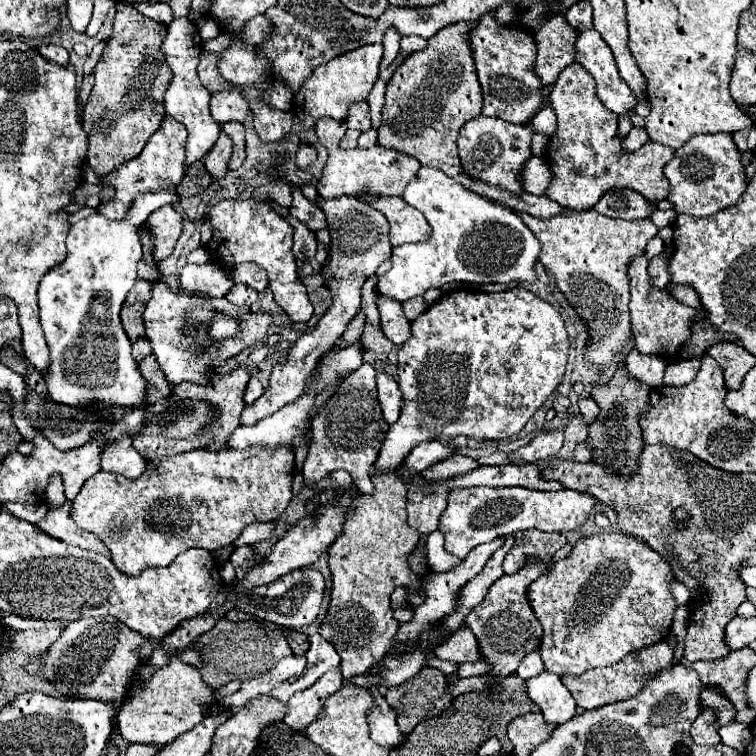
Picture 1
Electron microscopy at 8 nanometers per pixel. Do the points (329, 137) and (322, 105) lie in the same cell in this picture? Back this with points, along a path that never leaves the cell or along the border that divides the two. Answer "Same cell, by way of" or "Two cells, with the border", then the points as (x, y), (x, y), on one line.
Two cells, with the border (315, 128), (316, 123), (319, 123), (319, 120), (323, 118), (332, 118), (336, 121), (346, 120)

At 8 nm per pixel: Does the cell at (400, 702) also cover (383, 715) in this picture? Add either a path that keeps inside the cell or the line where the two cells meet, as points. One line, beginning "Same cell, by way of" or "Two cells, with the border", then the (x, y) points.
Two cells, with the border (382, 694), (384, 696), (384, 699), (386, 699), (386, 701), (388, 702), (388, 705), (395, 711), (398, 729), (400, 729), (400, 731), (405, 736)

